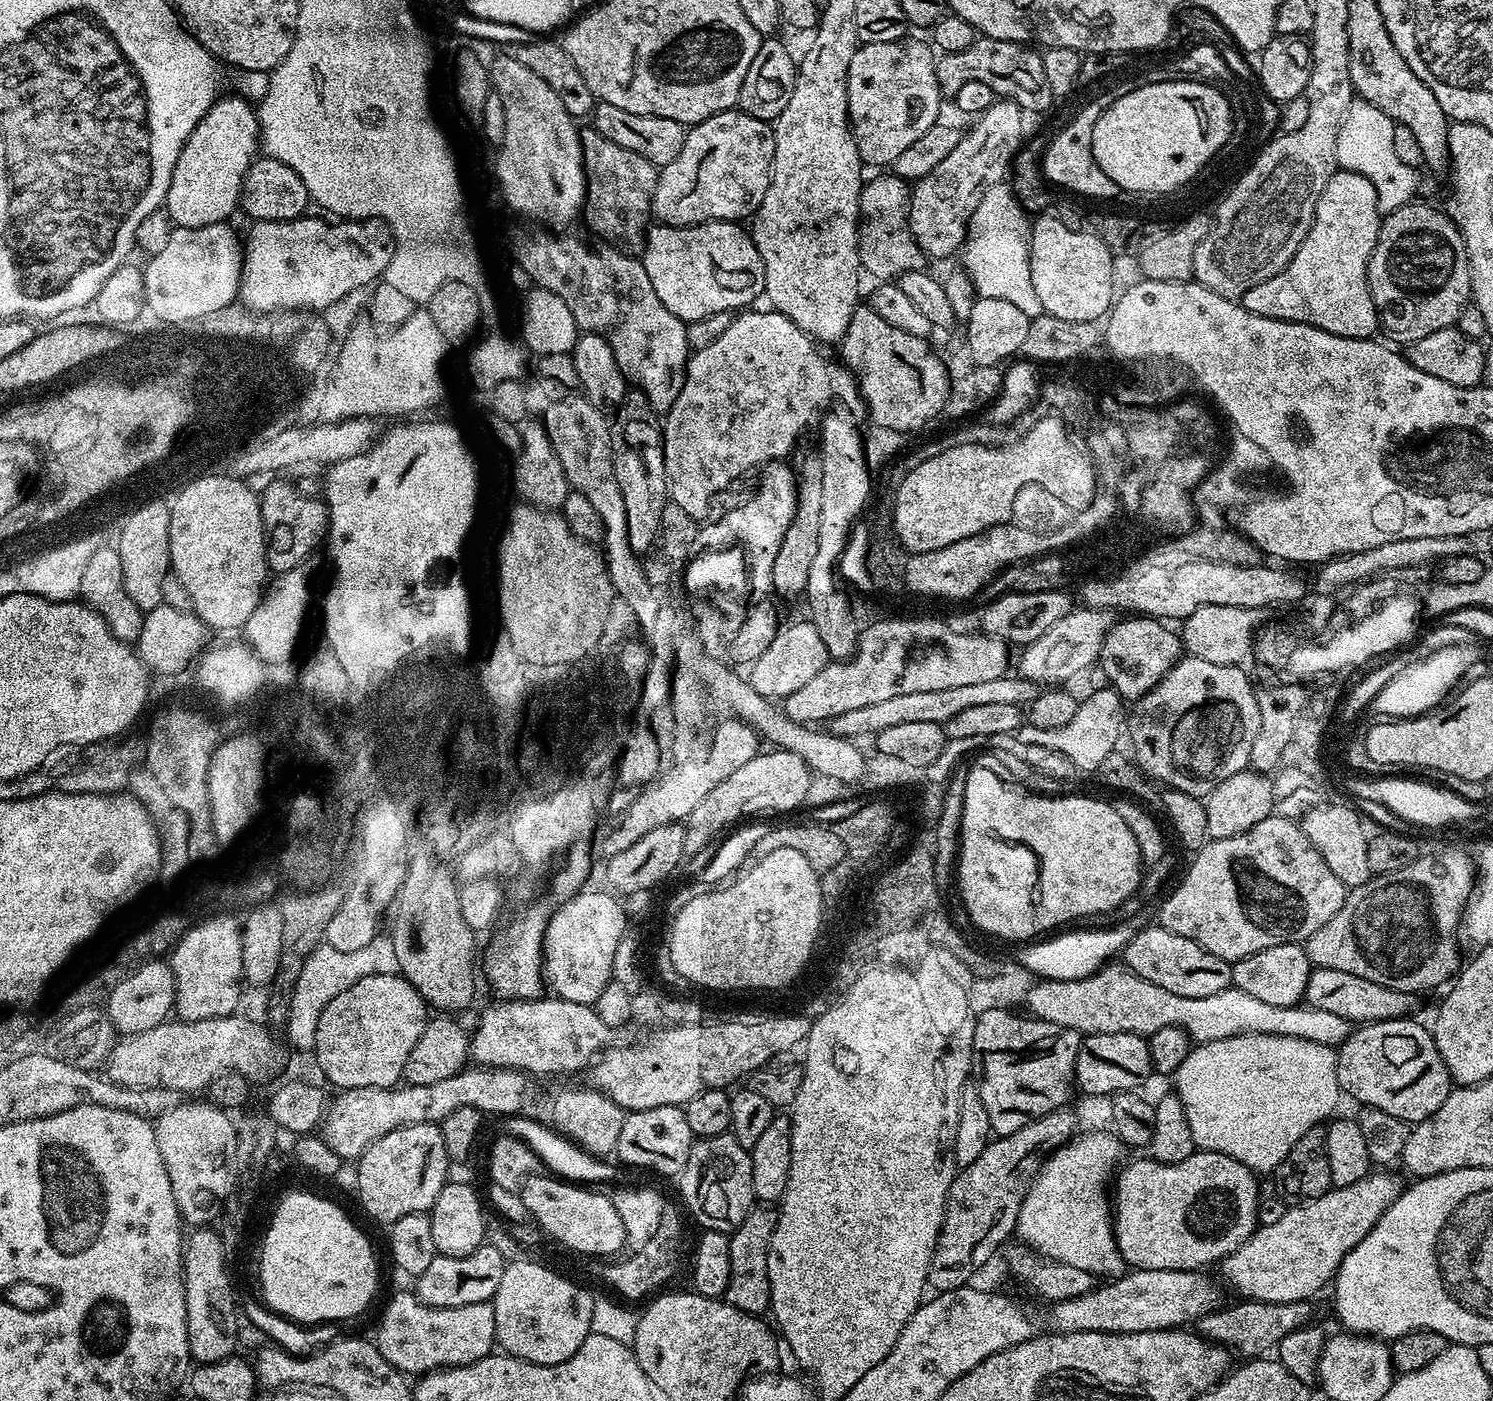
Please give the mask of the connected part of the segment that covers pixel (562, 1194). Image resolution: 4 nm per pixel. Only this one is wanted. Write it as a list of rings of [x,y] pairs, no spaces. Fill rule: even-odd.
[[[548,1174],[532,1176],[519,1190],[522,1202],[529,1217],[540,1223],[544,1232],[549,1232],[558,1243],[572,1252],[581,1252],[584,1256],[612,1258],[626,1248],[622,1218],[614,1210],[611,1199],[600,1192],[587,1192],[584,1186],[553,1178]]]

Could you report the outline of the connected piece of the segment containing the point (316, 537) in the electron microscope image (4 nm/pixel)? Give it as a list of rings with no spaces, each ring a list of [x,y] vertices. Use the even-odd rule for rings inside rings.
[[[284,478],[269,479],[264,489],[259,489],[258,501],[264,531],[264,557],[269,573],[277,574],[305,563],[316,543],[321,543],[326,530],[327,509],[321,499],[311,500]]]

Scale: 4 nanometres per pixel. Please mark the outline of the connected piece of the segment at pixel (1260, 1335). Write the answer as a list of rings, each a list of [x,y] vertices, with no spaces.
[[[1245,1299],[1244,1304],[1221,1306],[1214,1312],[1208,1312],[1195,1321],[1194,1328],[1204,1339],[1214,1344],[1223,1344],[1233,1353],[1241,1352],[1244,1358],[1260,1358],[1267,1350],[1275,1349],[1276,1345],[1286,1338],[1286,1334],[1294,1334],[1294,1330],[1304,1328],[1313,1323],[1312,1304],[1306,1300],[1298,1302],[1262,1302],[1261,1300]]]

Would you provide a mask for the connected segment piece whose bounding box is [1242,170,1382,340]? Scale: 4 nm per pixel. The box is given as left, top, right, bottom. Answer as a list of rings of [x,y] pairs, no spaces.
[[[1343,170],[1333,172],[1330,182],[1326,182],[1326,190],[1322,190],[1322,198],[1318,198],[1318,206],[1314,210],[1312,225],[1302,242],[1302,246],[1298,246],[1294,258],[1281,272],[1274,274],[1274,278],[1266,278],[1266,282],[1258,282],[1258,286],[1254,286],[1254,290],[1246,290],[1246,294],[1242,297],[1244,308],[1266,318],[1278,318],[1279,320],[1289,320],[1290,322],[1298,322],[1299,324],[1309,324],[1318,330],[1326,330],[1330,334],[1338,334],[1342,338],[1367,340],[1375,337],[1377,335],[1376,328],[1378,332],[1378,317],[1376,315],[1376,307],[1372,301],[1372,295],[1370,294],[1370,286],[1368,285],[1368,263],[1370,262],[1372,251],[1376,245],[1376,239],[1380,233],[1381,219],[1382,213],[1378,210],[1378,198],[1376,197],[1376,191],[1370,182],[1370,178],[1366,178],[1357,172],[1345,172]]]

